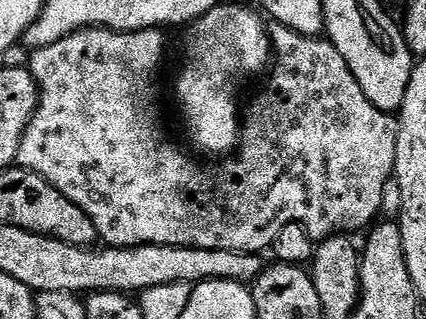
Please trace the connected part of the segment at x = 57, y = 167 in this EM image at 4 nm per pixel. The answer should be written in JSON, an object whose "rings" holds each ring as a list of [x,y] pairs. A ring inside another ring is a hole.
{"rings":[[[276,22],[268,25],[269,42],[271,45],[271,60],[273,77],[269,80],[269,85],[254,98],[249,104],[249,109],[244,109],[243,119],[239,124],[239,139],[235,149],[235,154],[226,155],[224,158],[213,158],[210,164],[204,164],[201,160],[196,160],[193,156],[188,156],[183,149],[177,144],[172,144],[165,137],[165,132],[161,129],[161,116],[157,113],[157,75],[161,72],[161,63],[165,60],[165,32],[159,28],[148,28],[147,30],[139,30],[138,32],[116,32],[110,28],[80,28],[78,32],[72,32],[67,38],[59,38],[59,42],[54,44],[41,44],[38,47],[38,52],[27,61],[29,73],[35,78],[39,89],[37,94],[37,109],[33,111],[33,117],[29,120],[27,130],[23,134],[23,142],[19,146],[19,154],[17,155],[17,164],[24,168],[27,172],[34,172],[35,175],[43,177],[51,186],[55,186],[55,190],[59,190],[71,202],[75,202],[75,206],[79,206],[89,215],[91,222],[97,228],[97,235],[106,245],[115,248],[138,248],[140,244],[158,244],[159,246],[187,246],[188,248],[202,248],[203,250],[231,250],[232,252],[256,252],[258,254],[272,249],[276,236],[285,226],[291,222],[301,224],[305,228],[306,234],[314,242],[326,240],[329,236],[338,234],[354,234],[362,228],[368,229],[382,215],[381,207],[383,206],[383,194],[387,182],[394,179],[393,167],[395,166],[395,158],[397,157],[397,121],[396,115],[379,110],[375,106],[371,106],[370,100],[367,99],[367,94],[363,94],[363,89],[360,88],[359,82],[355,82],[355,74],[351,74],[351,70],[347,67],[347,62],[343,62],[343,54],[339,54],[339,50],[335,50],[335,46],[328,38],[318,38],[315,36],[304,36],[295,30],[291,30],[287,26]]]}

